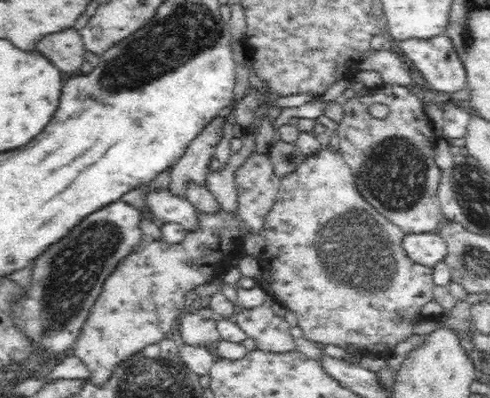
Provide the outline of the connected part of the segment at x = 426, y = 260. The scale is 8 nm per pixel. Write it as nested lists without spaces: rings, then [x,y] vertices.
[[[436,231],[406,233],[402,240],[402,248],[410,260],[431,268],[438,262],[442,262],[447,255],[446,243]]]

